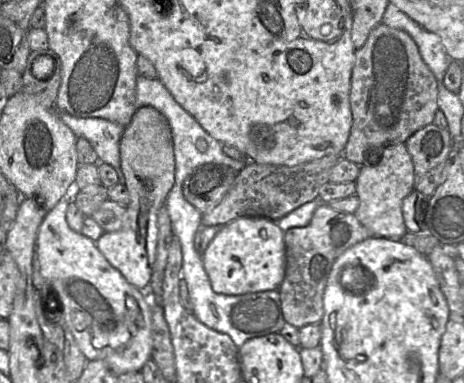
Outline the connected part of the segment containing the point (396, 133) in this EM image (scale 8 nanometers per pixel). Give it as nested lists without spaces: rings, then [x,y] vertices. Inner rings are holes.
[[[380,23],[370,32],[366,43],[356,50],[350,106],[353,121],[343,157],[359,166],[379,163],[382,148],[405,143],[417,130],[433,123],[439,109],[437,79],[407,32]]]

